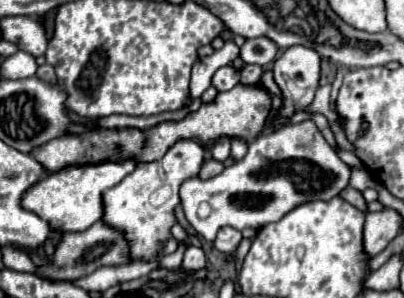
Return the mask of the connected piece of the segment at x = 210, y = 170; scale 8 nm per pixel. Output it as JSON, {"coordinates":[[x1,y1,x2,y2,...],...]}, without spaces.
{"coordinates":[[209,158,209,160,205,160,203,164,201,164,201,170,199,170,199,178,211,178,211,176,215,176,215,174,221,174,223,172,223,164,221,162,217,162,217,160,213,160,213,158]]}

